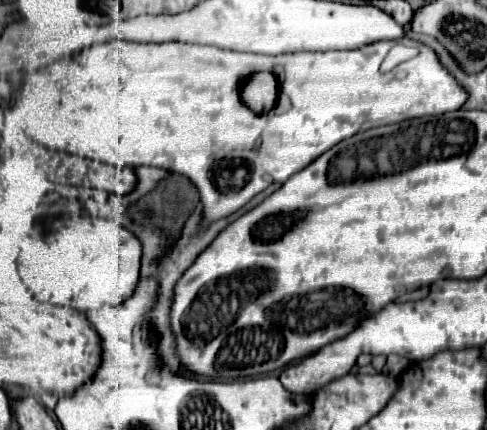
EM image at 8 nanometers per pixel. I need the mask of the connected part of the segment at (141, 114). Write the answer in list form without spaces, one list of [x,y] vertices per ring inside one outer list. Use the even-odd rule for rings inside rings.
[[[400,38],[398,42],[394,40],[382,40],[382,42],[374,42],[372,46],[362,46],[358,50],[342,50],[342,52],[294,52],[294,54],[280,54],[280,56],[258,56],[258,54],[242,54],[242,52],[232,52],[232,50],[222,50],[222,48],[214,48],[214,46],[190,46],[190,44],[180,44],[180,42],[166,42],[166,44],[132,44],[132,42],[106,42],[106,44],[96,44],[88,50],[82,50],[80,54],[74,54],[70,60],[60,60],[54,62],[50,66],[46,66],[44,70],[36,72],[32,76],[32,84],[34,86],[22,86],[20,92],[20,100],[16,110],[24,116],[24,128],[26,132],[38,140],[42,146],[46,148],[54,148],[54,150],[64,150],[76,156],[86,156],[98,162],[106,162],[106,164],[114,164],[118,168],[124,166],[158,166],[164,170],[172,170],[172,172],[180,172],[184,176],[188,176],[200,190],[200,202],[202,202],[202,224],[210,226],[216,220],[222,220],[230,214],[234,214],[236,210],[240,210],[246,202],[250,202],[256,194],[260,194],[262,190],[266,190],[270,184],[284,184],[292,174],[296,174],[298,170],[306,168],[310,162],[314,162],[320,154],[324,154],[326,150],[330,150],[332,146],[336,146],[338,142],[358,134],[360,130],[370,130],[370,128],[378,128],[378,126],[386,126],[386,124],[394,124],[394,122],[402,122],[402,120],[410,120],[410,118],[420,118],[420,116],[428,116],[428,114],[444,114],[444,112],[454,112],[460,110],[464,106],[464,102],[468,100],[468,90],[460,86],[460,82],[442,66],[442,62],[436,58],[436,52],[416,40],[410,38]],[[396,44],[404,44],[404,46],[412,46],[418,48],[420,54],[398,64],[394,70],[390,72],[380,72],[380,64],[386,58],[388,50],[394,48]],[[256,72],[272,72],[278,80],[278,92],[282,96],[288,96],[290,100],[290,108],[286,112],[276,112],[270,110],[268,114],[256,114],[252,112],[240,96],[240,82],[244,82],[244,78],[256,74]]]

